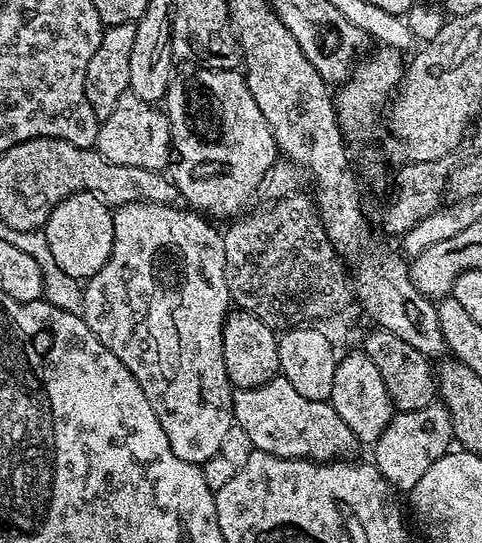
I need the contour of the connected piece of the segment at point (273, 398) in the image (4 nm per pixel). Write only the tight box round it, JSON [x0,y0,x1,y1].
[233,377,357,463]

